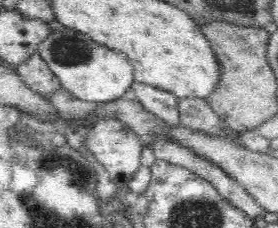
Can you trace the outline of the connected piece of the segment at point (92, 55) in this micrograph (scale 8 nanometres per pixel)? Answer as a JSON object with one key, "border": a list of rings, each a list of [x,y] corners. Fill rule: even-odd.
{"border":[[[69,28],[51,31],[38,45],[38,50],[60,80],[60,85],[65,86],[65,89],[82,101],[97,104],[119,99],[135,82],[134,67],[124,53],[99,45],[86,35]]]}

